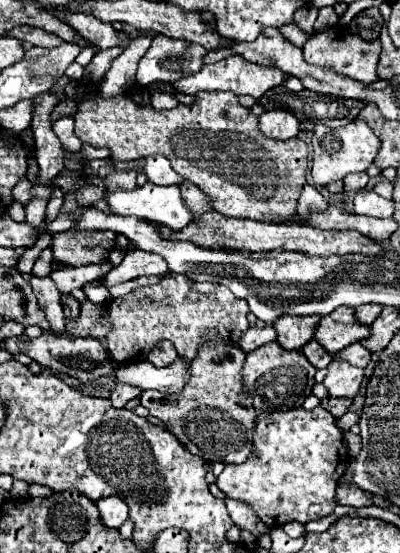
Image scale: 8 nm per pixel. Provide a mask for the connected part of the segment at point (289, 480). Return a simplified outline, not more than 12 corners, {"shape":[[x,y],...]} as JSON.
{"shape":[[323,407],[259,413],[217,487],[269,527],[333,513],[347,447]]}

